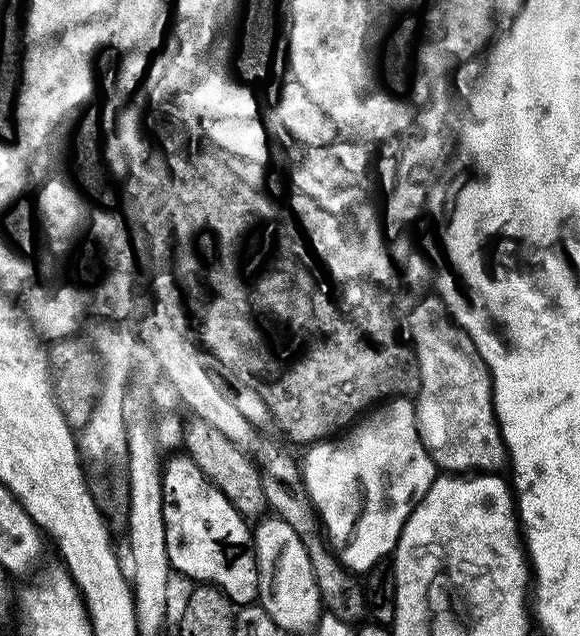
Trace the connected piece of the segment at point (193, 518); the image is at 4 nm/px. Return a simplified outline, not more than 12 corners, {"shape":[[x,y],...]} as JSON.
{"shape":[[185,454],[162,469],[171,569],[258,599],[252,528]]}

